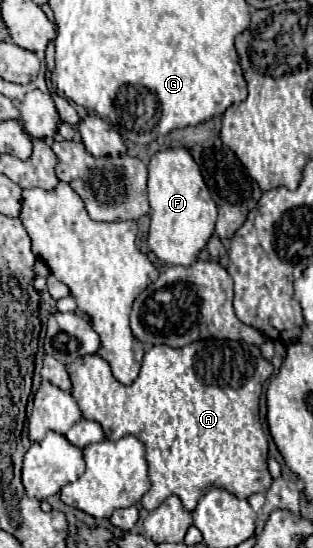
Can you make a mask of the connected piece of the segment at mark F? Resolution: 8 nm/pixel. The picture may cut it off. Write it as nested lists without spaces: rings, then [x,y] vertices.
[[[170,148],[156,152],[148,164],[148,196],[150,196],[150,230],[148,248],[168,266],[192,264],[216,226],[216,204],[202,180],[198,164],[192,160],[186,148]]]

